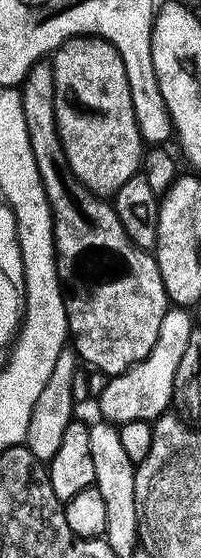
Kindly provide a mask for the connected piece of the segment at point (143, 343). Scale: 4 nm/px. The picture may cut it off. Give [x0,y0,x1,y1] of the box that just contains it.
[20,60,168,375]

